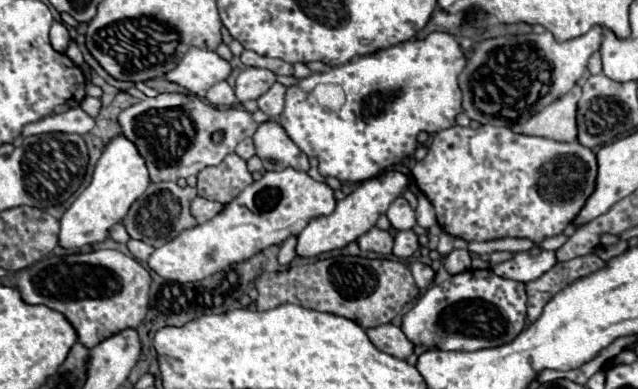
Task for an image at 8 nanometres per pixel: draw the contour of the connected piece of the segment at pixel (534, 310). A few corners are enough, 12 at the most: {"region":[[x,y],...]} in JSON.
{"region":[[599,256],[559,262],[527,282],[529,320],[569,282],[601,270]]}

